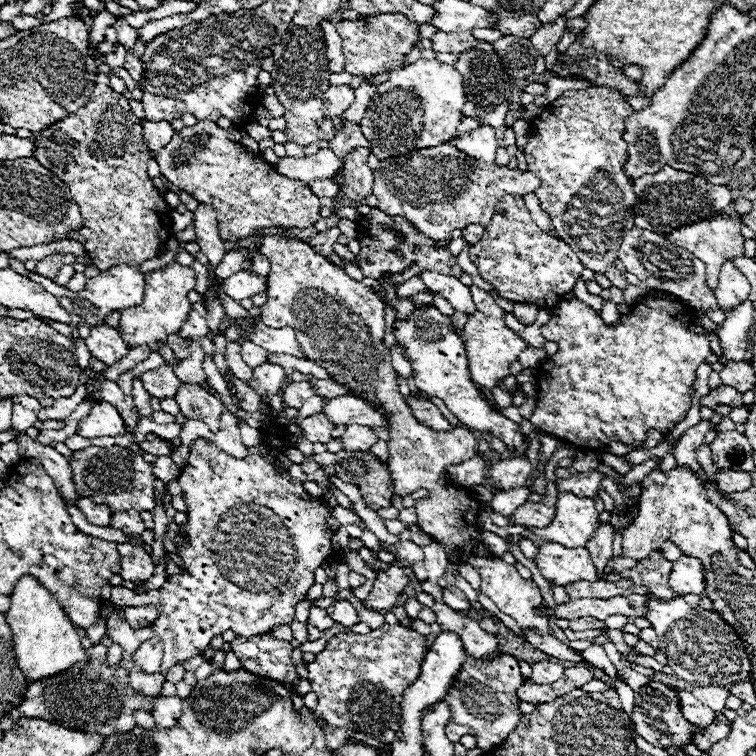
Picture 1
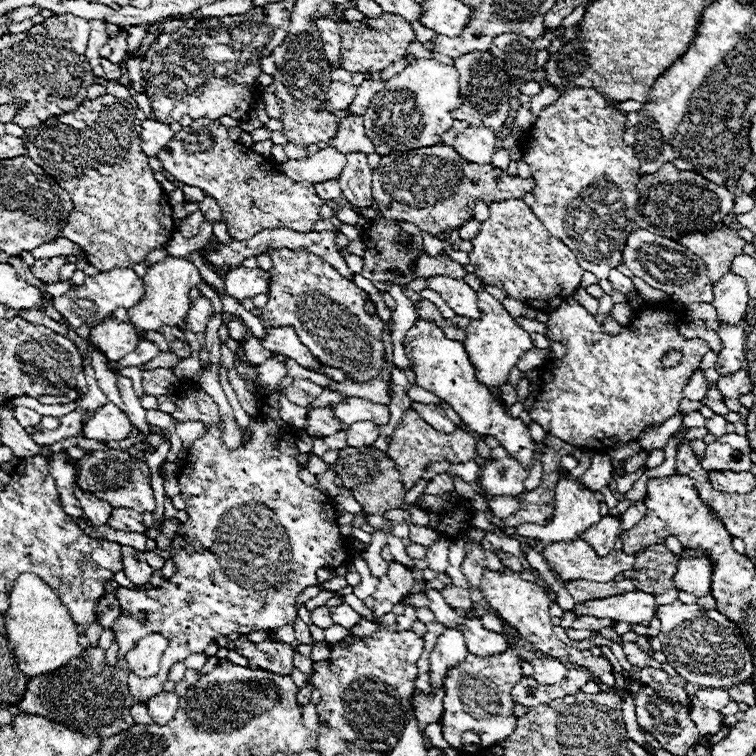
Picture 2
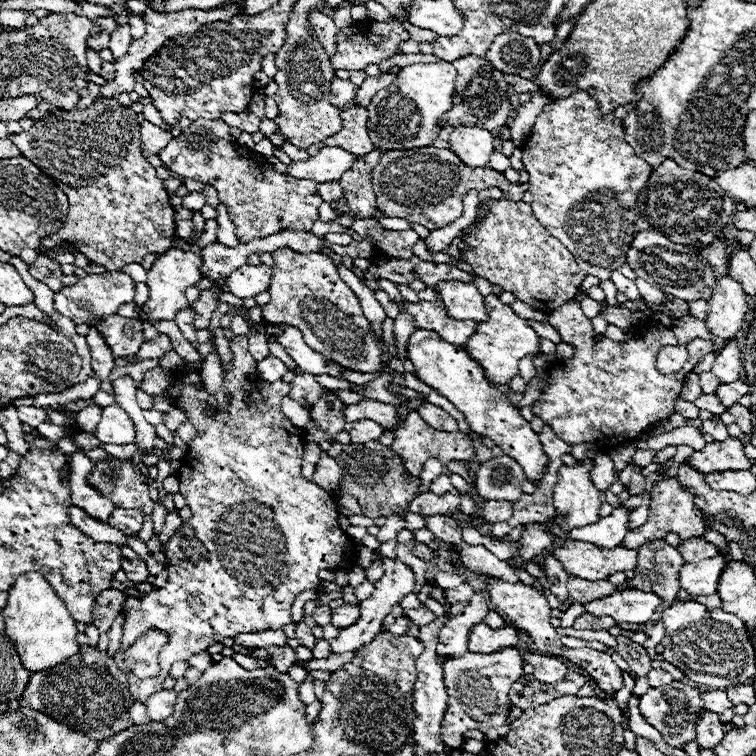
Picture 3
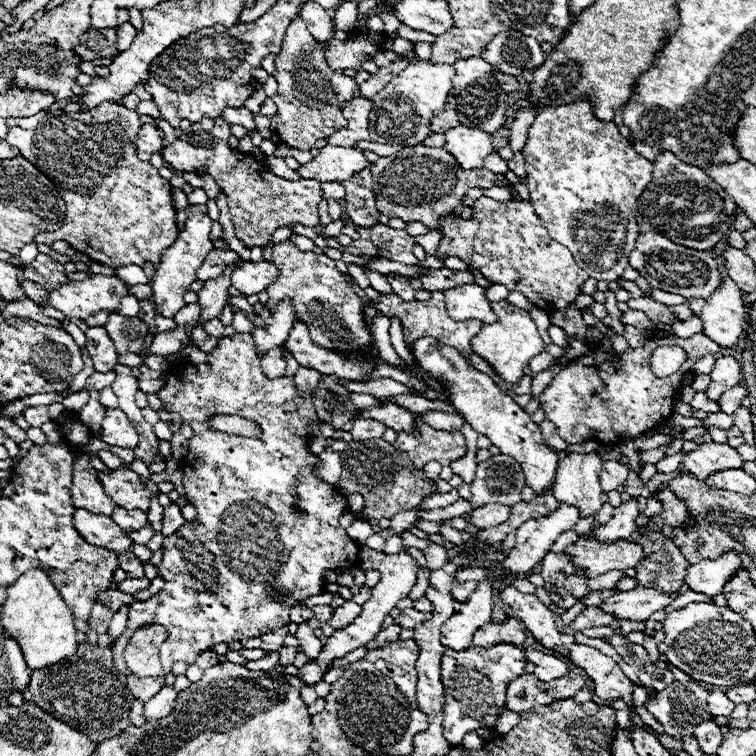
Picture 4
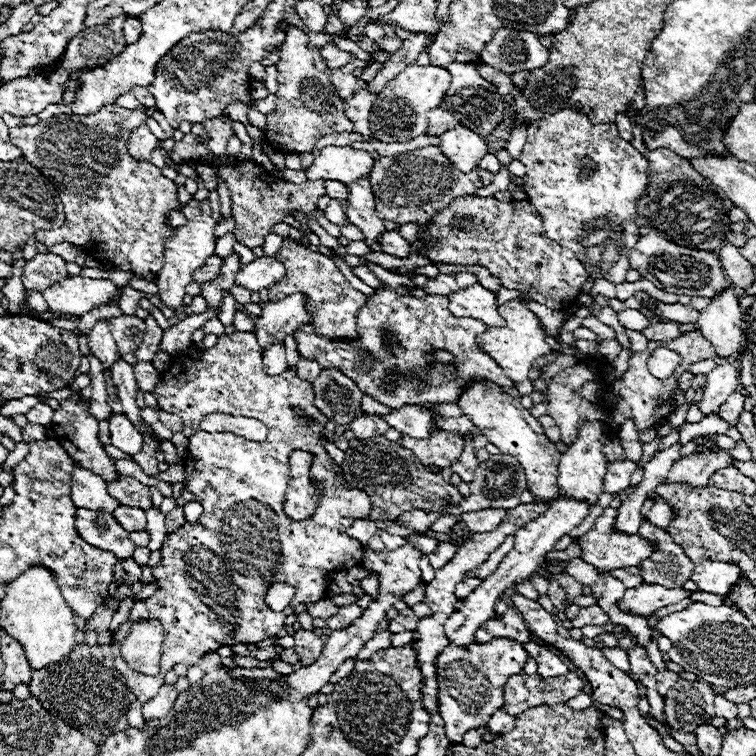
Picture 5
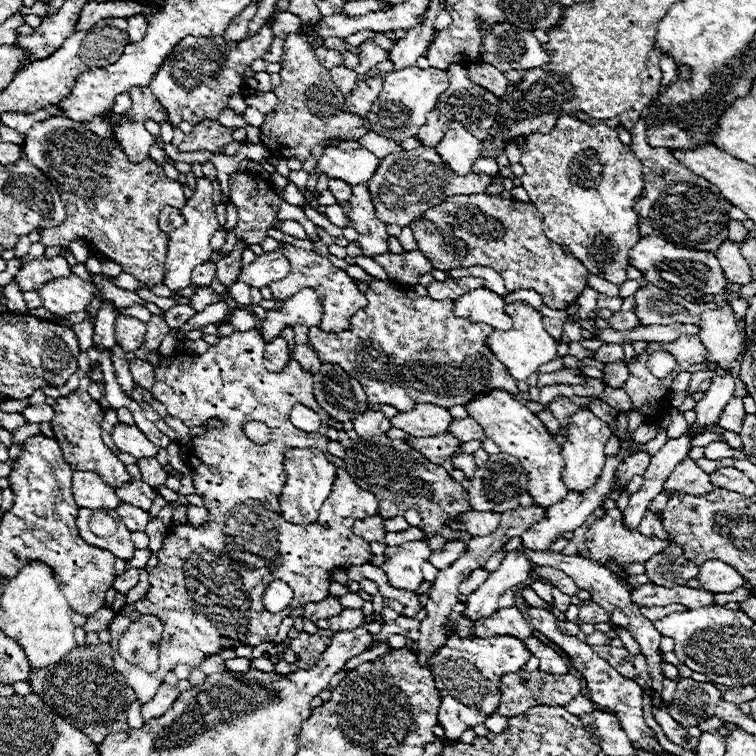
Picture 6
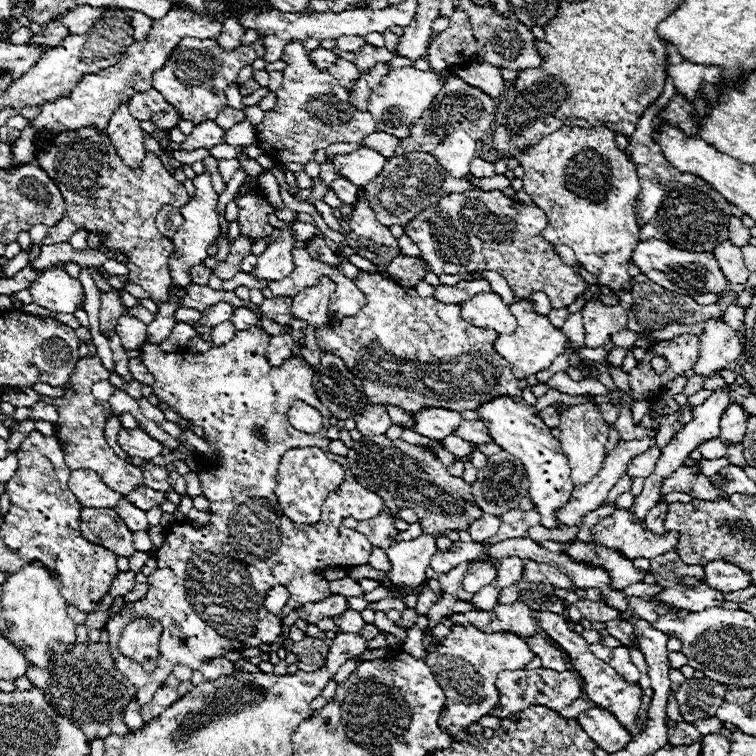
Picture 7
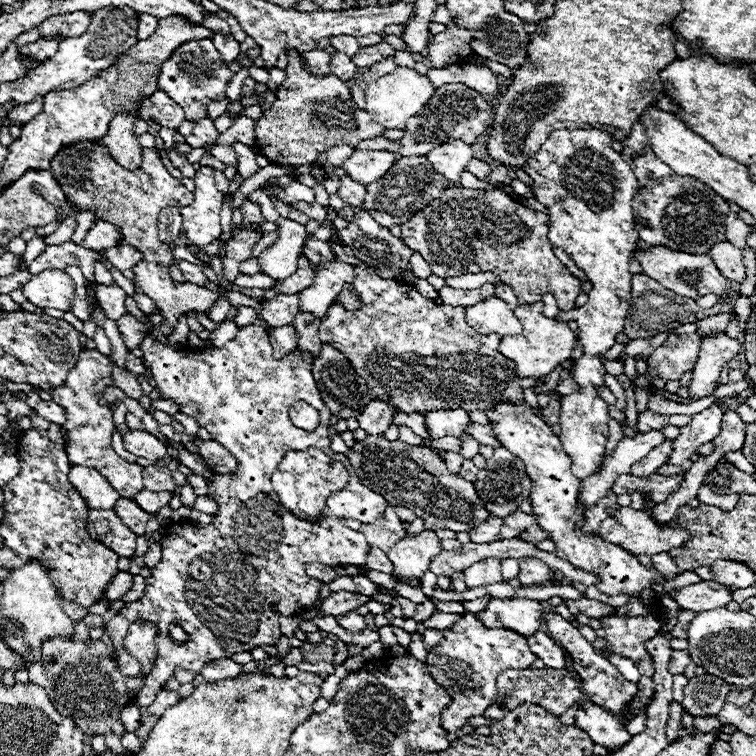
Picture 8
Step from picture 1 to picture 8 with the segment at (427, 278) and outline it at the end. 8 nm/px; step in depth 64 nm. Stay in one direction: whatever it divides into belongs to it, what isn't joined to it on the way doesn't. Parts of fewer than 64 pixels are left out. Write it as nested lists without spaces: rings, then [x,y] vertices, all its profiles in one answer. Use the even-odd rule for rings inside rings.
[[[496,296],[480,300],[474,306],[466,306],[466,320],[472,328],[484,334],[496,332],[500,336],[516,336],[522,332],[522,324],[510,306]]]

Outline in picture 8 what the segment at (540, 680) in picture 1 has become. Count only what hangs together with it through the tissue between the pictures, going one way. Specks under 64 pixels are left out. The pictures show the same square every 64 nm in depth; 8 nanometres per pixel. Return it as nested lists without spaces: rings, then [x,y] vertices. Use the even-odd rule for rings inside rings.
[[[536,632],[528,636],[528,646],[540,660],[544,660],[546,668],[556,668],[556,670],[566,668],[564,650],[546,632]]]

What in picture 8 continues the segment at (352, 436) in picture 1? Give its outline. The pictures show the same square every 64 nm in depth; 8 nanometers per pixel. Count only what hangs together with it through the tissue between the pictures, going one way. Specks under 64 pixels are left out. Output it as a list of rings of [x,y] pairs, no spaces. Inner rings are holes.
[[[370,400],[368,408],[358,416],[358,424],[368,436],[382,436],[392,424],[392,406],[380,400]]]

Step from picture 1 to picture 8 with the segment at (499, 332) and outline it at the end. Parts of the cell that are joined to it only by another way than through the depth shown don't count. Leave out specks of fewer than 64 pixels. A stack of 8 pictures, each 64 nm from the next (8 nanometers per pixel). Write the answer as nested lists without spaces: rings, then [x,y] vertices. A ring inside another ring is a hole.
[[[534,302],[534,304],[520,304],[514,310],[516,318],[520,318],[522,322],[522,334],[518,336],[504,336],[500,338],[500,346],[498,350],[502,352],[502,356],[510,358],[516,364],[516,372],[520,378],[528,378],[528,376],[546,376],[550,374],[558,364],[562,364],[564,360],[570,360],[576,338],[574,332],[562,322],[556,322],[552,318],[546,318],[542,314],[542,302]]]

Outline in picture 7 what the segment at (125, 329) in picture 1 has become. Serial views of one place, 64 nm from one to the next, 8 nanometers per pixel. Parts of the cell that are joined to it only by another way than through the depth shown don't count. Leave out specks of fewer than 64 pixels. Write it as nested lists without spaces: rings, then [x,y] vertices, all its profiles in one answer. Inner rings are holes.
[[[202,172],[194,178],[194,186],[196,186],[196,194],[190,198],[190,202],[186,206],[180,208],[180,214],[184,216],[184,224],[176,230],[176,234],[172,236],[172,244],[174,244],[174,252],[168,260],[168,268],[170,268],[170,280],[174,286],[188,286],[192,284],[190,280],[190,268],[196,264],[202,264],[208,258],[208,246],[212,244],[212,240],[218,236],[220,232],[220,224],[218,224],[218,214],[216,214],[216,202],[218,202],[218,194],[214,192],[212,184],[210,184],[210,174]]]

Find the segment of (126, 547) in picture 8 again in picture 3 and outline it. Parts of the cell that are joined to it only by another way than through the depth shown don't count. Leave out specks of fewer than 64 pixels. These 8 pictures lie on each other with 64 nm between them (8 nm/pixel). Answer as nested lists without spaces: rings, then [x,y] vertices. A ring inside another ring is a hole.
[[[68,506],[68,516],[72,520],[72,524],[76,524],[76,528],[80,528],[86,536],[90,536],[92,540],[100,540],[100,542],[112,542],[112,544],[120,544],[124,546],[126,544],[126,538],[120,530],[112,528],[110,524],[106,522],[100,522],[100,520],[92,520],[82,508],[78,506]]]

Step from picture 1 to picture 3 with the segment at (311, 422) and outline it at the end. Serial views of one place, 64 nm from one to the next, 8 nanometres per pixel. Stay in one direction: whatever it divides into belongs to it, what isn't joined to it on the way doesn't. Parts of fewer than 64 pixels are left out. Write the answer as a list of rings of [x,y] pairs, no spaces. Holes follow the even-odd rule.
[[[322,394],[322,398],[312,406],[312,414],[310,414],[312,422],[326,434],[334,436],[334,434],[342,432],[344,424],[346,424],[340,408],[344,408],[344,402],[340,402],[336,396]]]

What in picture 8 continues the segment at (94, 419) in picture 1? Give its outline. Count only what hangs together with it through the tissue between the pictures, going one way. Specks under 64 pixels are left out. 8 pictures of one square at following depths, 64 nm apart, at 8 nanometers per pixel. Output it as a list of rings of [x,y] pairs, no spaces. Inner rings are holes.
[[[128,430],[122,436],[122,442],[128,452],[132,452],[140,458],[146,458],[146,460],[164,458],[168,454],[168,446],[144,430]]]

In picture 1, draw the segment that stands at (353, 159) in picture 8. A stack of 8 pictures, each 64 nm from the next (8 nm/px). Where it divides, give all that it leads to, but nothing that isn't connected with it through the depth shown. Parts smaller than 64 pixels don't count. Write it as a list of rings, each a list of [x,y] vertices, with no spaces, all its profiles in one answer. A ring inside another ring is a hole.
[[[320,148],[316,154],[304,158],[284,156],[276,164],[276,172],[292,180],[300,180],[304,184],[308,184],[308,180],[334,178],[340,168],[342,160],[338,160],[338,156],[330,152],[330,148]]]

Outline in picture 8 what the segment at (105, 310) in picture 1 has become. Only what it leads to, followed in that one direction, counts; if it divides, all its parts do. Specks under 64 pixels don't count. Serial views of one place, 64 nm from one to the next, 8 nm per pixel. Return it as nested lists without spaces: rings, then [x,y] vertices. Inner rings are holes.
[[[44,270],[22,288],[28,302],[40,308],[56,308],[62,312],[72,310],[72,300],[76,298],[74,280],[64,270]]]

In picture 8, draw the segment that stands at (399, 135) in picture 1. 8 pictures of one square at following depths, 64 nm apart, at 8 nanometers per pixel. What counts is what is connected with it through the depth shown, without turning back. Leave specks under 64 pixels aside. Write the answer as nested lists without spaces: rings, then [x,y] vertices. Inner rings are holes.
[[[398,66],[392,74],[386,74],[378,78],[378,82],[368,84],[366,88],[366,112],[376,120],[378,124],[386,126],[386,130],[404,130],[408,118],[416,116],[432,98],[434,86],[426,74],[418,74],[412,68]]]

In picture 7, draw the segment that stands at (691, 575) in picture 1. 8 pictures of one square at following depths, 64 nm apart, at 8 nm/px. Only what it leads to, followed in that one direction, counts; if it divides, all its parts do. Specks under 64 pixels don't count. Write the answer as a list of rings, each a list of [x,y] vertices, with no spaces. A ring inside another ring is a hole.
[[[714,560],[708,562],[704,566],[704,584],[708,584],[710,588],[716,588],[720,592],[734,592],[734,590],[742,590],[748,588],[750,576],[744,574],[740,568],[736,568],[734,564],[728,564],[724,560]]]

